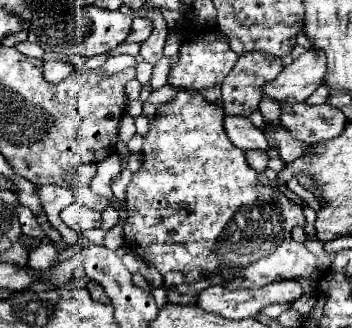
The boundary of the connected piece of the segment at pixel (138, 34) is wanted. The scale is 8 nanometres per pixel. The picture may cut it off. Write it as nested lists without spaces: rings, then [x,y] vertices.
[[[134,18],[128,42],[144,42],[152,34],[152,20],[150,18]]]

